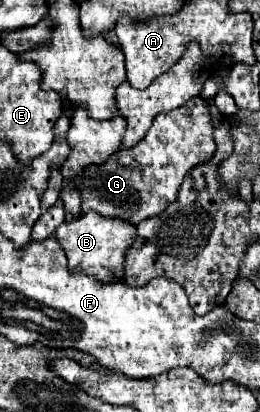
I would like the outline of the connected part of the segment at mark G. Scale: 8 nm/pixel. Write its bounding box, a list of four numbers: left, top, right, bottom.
[72,97,214,223]

